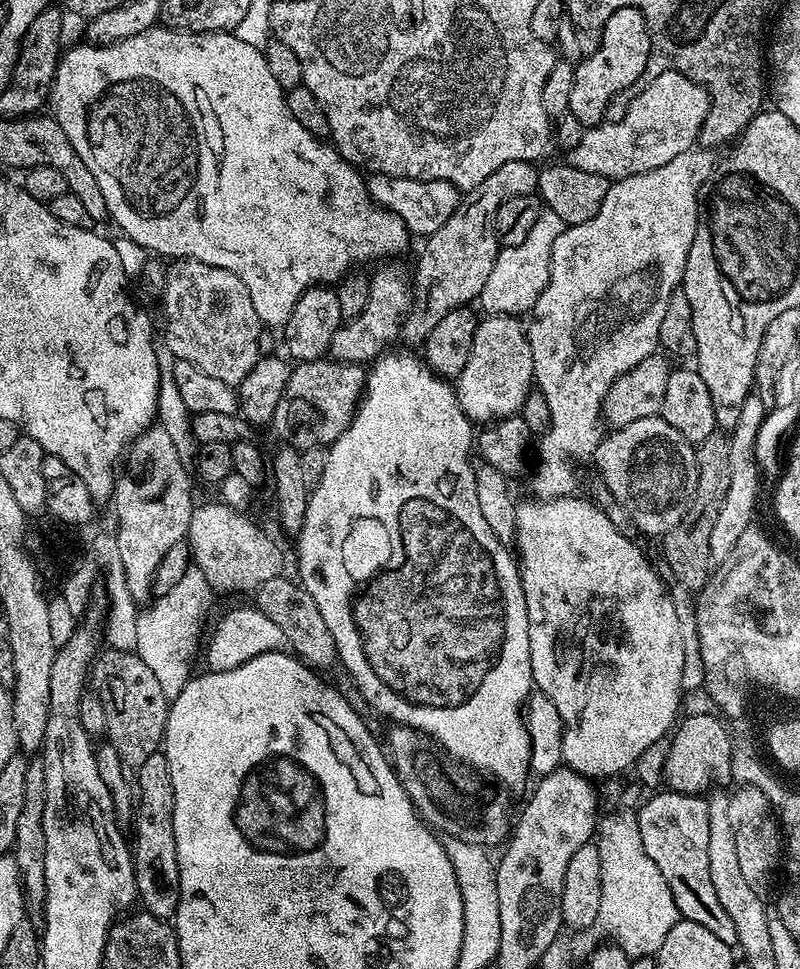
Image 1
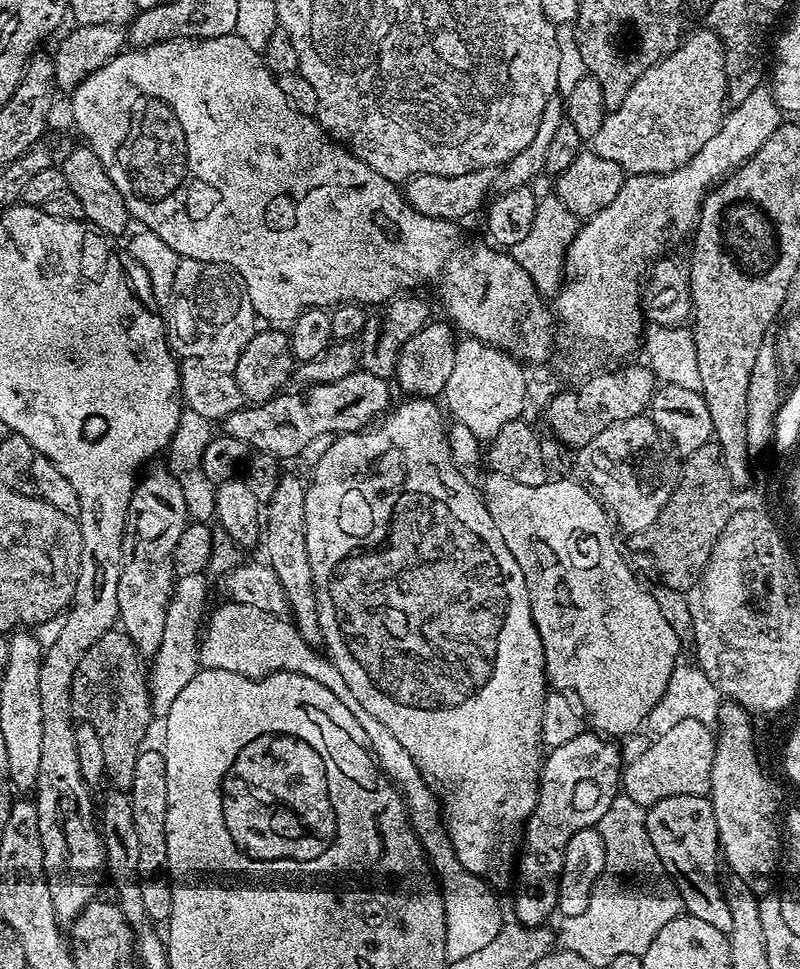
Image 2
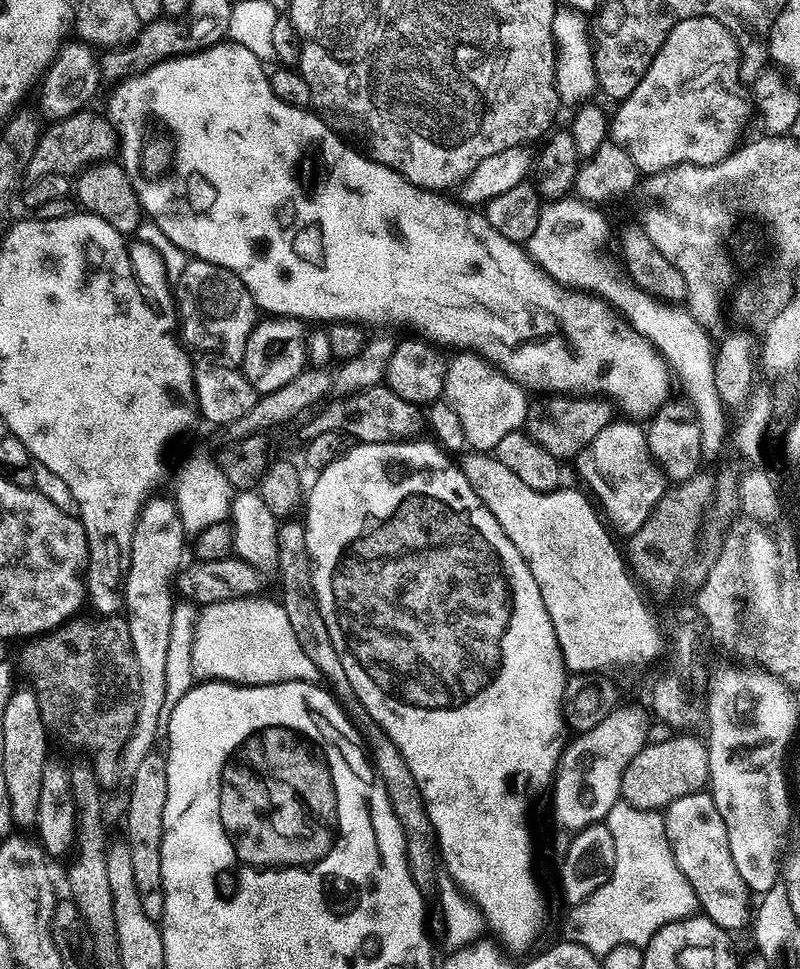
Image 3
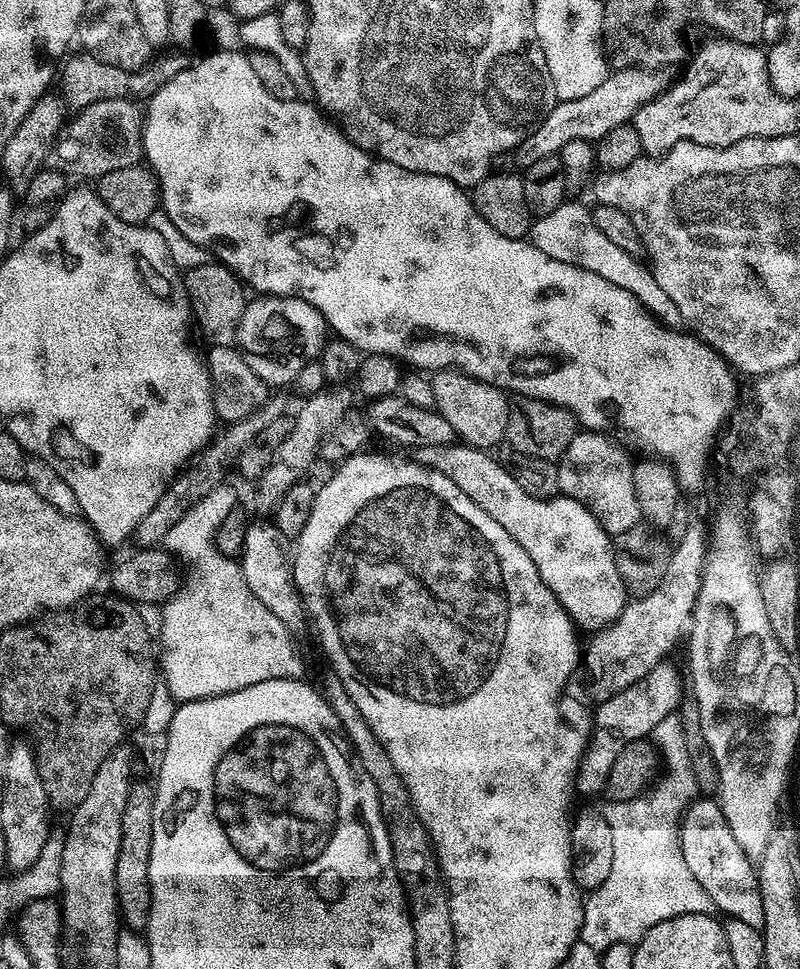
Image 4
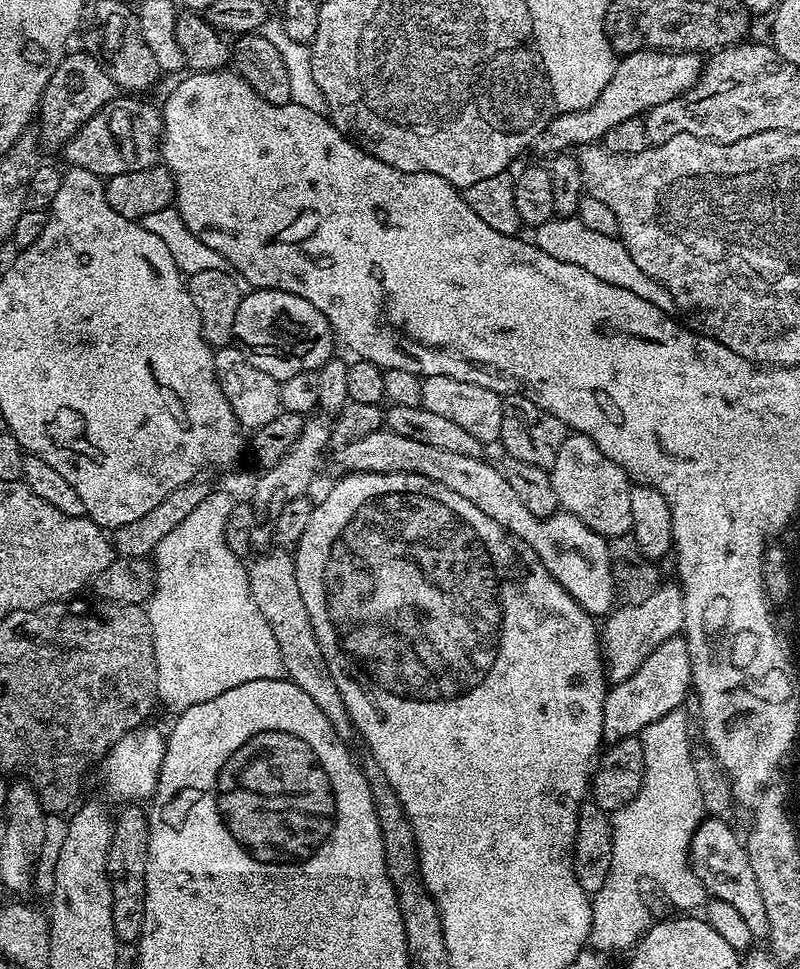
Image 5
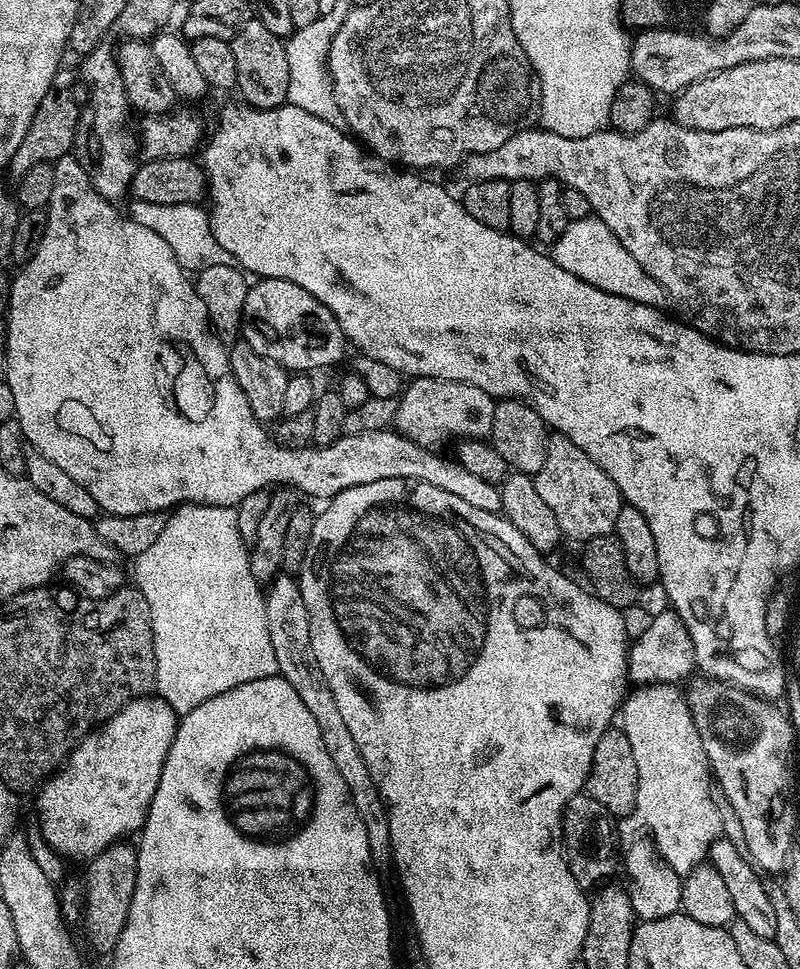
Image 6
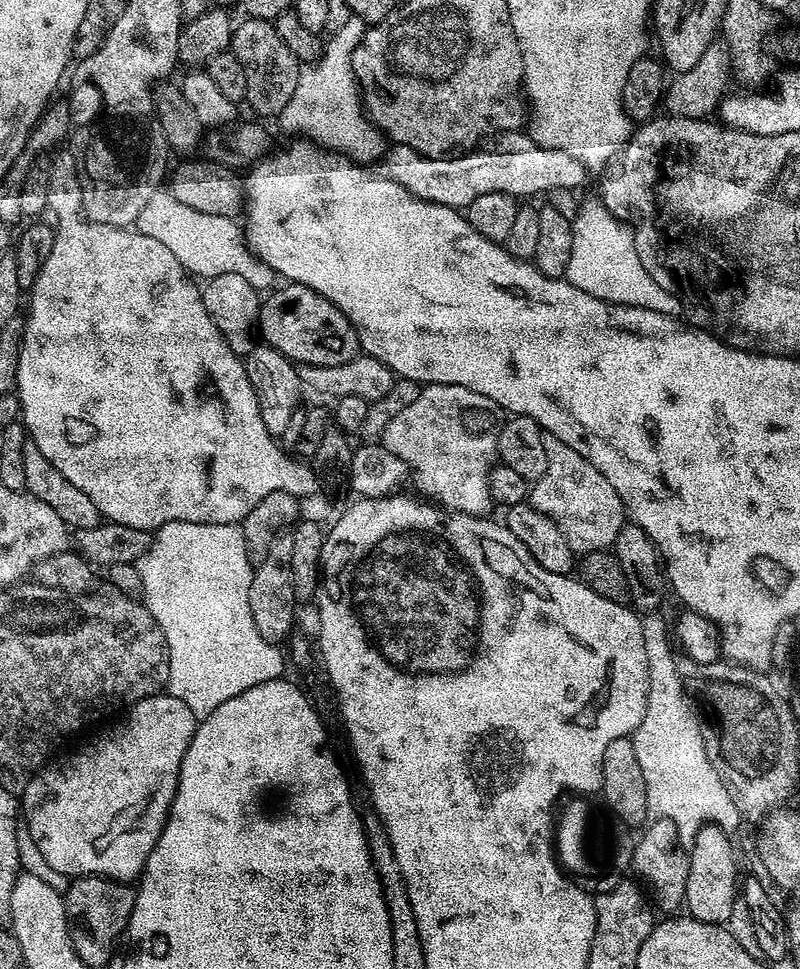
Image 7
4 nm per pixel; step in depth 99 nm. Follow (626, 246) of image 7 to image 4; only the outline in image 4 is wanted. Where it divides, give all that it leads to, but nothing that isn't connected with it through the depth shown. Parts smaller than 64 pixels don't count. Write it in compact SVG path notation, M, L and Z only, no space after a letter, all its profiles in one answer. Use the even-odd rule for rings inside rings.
M566 202L558 206L558 210L550 210L550 214L545 216L537 215L532 222L530 242L542 250L542 254L550 254L558 262L566 262L570 266L578 266L582 270L590 270L593 274L598 274L601 278L606 278L606 282L614 282L614 286L622 286L622 290L634 294L638 302L647 312L651 312L661 324L665 326L676 326L681 323L678 314L678 306L670 302L670 297L662 286L654 279L651 271L644 268L639 259L631 256L619 246L614 246L610 239L602 230L595 225L592 212L584 209L580 204Z

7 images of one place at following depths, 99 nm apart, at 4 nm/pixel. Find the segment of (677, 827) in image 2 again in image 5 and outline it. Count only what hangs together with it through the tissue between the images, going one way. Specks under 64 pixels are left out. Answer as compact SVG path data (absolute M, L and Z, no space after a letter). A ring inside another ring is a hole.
M708 816L701 820L692 835L688 859L692 861L694 874L705 893L713 900L734 906L739 917L747 923L752 937L764 938L767 937L770 922L766 919L766 905L762 903L762 894L758 891L758 878L754 878L754 870L750 867L745 841L736 837L735 830L728 822L719 816Z

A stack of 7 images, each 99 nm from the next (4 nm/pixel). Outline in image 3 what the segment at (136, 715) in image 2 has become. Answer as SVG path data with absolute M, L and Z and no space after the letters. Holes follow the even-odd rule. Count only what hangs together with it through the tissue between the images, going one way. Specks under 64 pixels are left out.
M100 614L97 620L72 618L52 632L29 639L20 652L20 668L34 689L40 704L41 720L47 731L64 744L85 752L96 770L100 782L112 780L120 769L120 751L134 730L138 714L138 666L134 662L134 646L125 617L120 614Z

